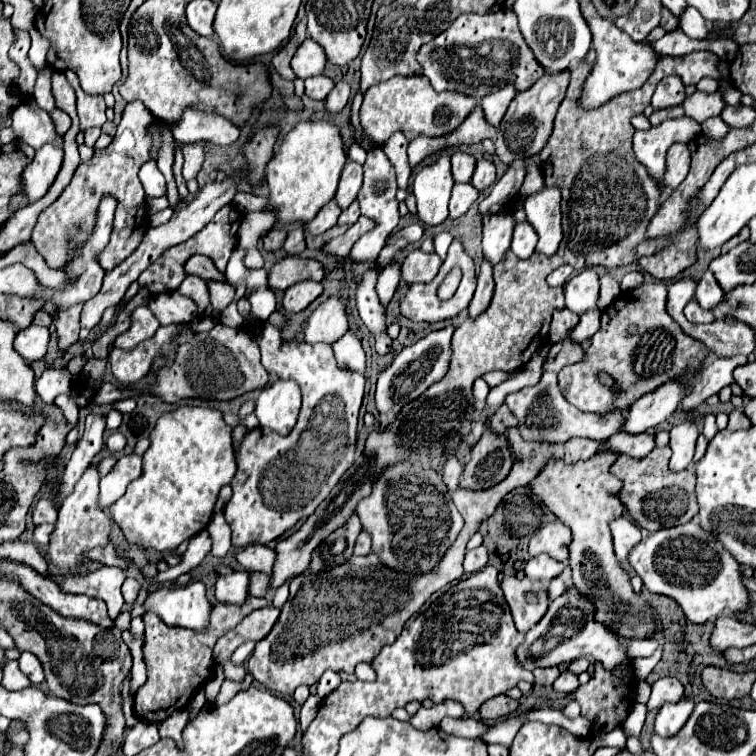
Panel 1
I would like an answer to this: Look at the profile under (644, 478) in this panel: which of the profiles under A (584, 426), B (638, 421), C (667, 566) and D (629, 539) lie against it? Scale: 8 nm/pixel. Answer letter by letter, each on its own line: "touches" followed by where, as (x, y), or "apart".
A: apart
B: apart
C: touches (673, 525)
D: touches (633, 520)

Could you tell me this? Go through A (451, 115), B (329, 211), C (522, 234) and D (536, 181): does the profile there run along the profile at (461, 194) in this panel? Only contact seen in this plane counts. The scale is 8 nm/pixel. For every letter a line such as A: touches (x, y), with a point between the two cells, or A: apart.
A: apart
B: apart
C: apart
D: apart

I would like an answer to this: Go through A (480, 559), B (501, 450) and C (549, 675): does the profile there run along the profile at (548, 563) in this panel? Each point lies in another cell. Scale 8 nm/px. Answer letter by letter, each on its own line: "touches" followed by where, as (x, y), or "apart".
A: apart
B: apart
C: apart

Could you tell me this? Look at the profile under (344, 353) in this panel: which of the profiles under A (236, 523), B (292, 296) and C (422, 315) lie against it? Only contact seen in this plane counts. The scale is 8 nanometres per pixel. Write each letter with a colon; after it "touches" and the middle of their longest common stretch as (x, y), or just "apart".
A: touches (342, 366)
B: apart
C: apart

